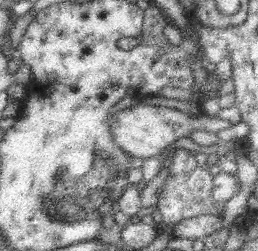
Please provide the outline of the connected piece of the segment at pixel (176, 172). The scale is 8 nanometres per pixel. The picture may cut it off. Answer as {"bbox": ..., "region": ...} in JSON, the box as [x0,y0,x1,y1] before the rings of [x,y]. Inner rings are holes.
{"bbox":[158,148,224,224],"region":[[[180,148],[175,152],[174,161],[169,166],[170,175],[163,187],[158,209],[163,223],[178,224],[185,219],[201,215],[217,215],[222,219],[224,208],[214,203],[212,198],[214,174],[207,165],[200,167],[197,164],[197,154]]]}

